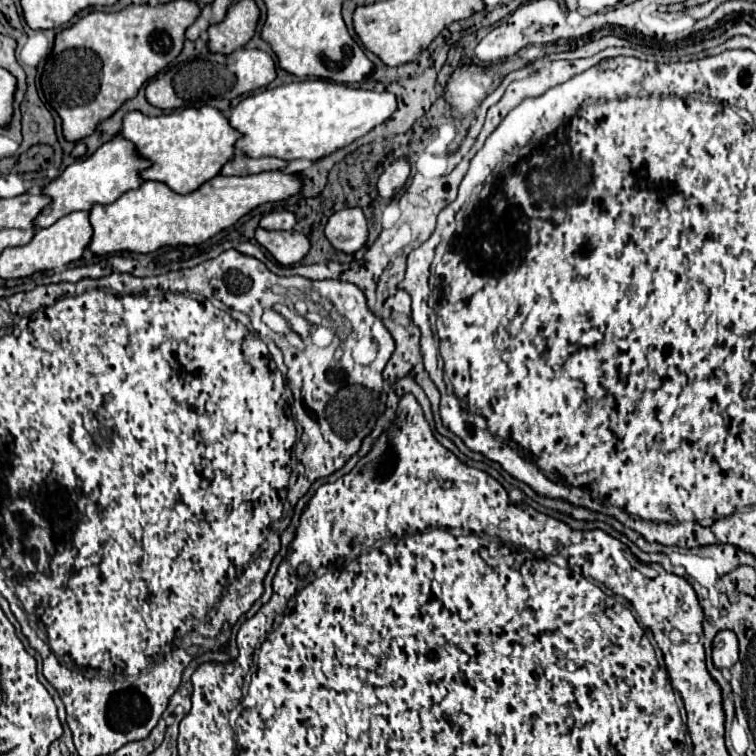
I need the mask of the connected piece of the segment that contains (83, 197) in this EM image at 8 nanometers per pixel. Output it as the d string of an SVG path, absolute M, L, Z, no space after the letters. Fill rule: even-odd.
M117 134L113 140L99 146L85 160L77 160L71 166L67 166L59 178L55 178L53 182L49 182L43 188L43 194L47 194L51 198L51 204L39 212L39 216L35 218L35 226L47 228L47 226L55 224L59 218L63 218L75 210L91 210L93 204L105 206L105 204L115 202L127 190L141 186L143 180L141 180L139 172L147 166L149 166L149 162L135 152L135 146Z

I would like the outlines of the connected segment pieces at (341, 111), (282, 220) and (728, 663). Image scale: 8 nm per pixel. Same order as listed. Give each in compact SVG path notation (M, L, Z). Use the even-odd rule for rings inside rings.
M320 78L266 88L243 98L229 114L229 124L241 132L235 148L251 158L275 156L281 160L319 160L345 148L385 122L397 108L395 94L357 90Z
M281 210L281 212L271 212L267 216L261 218L259 226L267 228L267 230L291 230L295 226L295 214L289 210Z
M721 630L713 640L713 662L719 670L731 668L739 658L739 640L735 632Z

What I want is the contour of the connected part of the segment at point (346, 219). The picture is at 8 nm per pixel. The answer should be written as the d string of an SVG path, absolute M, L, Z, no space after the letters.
M359 206L335 212L325 224L327 240L341 252L353 254L367 240L367 220Z

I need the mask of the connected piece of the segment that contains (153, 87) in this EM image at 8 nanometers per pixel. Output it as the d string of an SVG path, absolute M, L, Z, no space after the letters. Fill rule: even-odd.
M159 74L155 80L151 80L145 88L145 96L147 96L149 104L153 104L161 110L175 110L183 104L183 100L177 98L177 94L173 90L169 74Z

